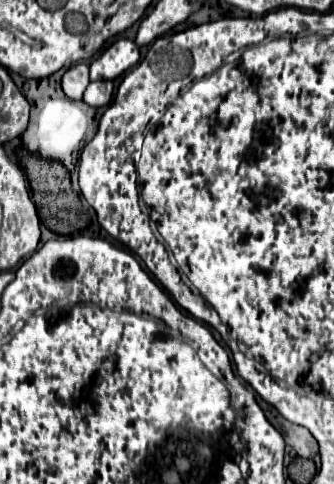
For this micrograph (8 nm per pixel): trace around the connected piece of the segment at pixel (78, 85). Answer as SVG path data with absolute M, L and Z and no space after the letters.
M78 63L78 65L70 67L62 77L62 89L74 101L82 99L88 83L90 83L90 79L88 79L88 65L86 63Z

